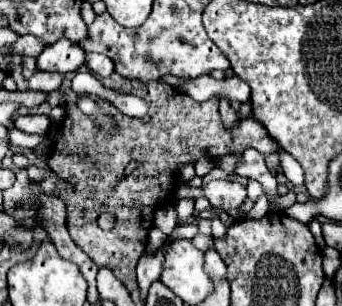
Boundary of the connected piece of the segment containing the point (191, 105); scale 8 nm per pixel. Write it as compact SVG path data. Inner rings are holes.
M73 73L65 75L65 81L61 85L61 91L65 93L63 101L65 101L65 109L67 109L67 117L61 123L63 135L53 145L53 153L51 153L49 161L47 161L49 169L53 173L57 173L57 177L61 177L61 179L65 179L65 181L69 181L73 185L73 191L63 191L61 193L63 201L67 203L67 229L69 229L71 239L97 263L97 267L109 267L115 273L115 277L127 289L137 289L135 265L137 265L137 261L141 259L141 255L145 251L147 233L153 227L153 223L151 223L153 217L151 215L155 215L155 209L157 209L155 205L163 205L169 199L171 201L175 199L177 167L183 165L183 163L197 163L199 159L209 157L209 153L217 153L217 159L219 159L219 157L223 157L227 153L243 153L247 147L255 147L259 153L269 155L279 145L269 137L267 129L263 129L263 125L259 121L255 121L253 117L247 117L247 119L239 121L233 129L227 129L223 125L223 121L221 121L221 115L219 115L219 99L217 97L211 97L211 99L207 99L203 103L197 103L189 95L179 93L177 89L173 93L171 85L153 81L153 83L147 83L147 87L145 87L143 83L135 83L135 81L123 79L117 73L105 77L103 85L109 87L109 89L117 89L121 93L135 93L135 95L143 97L145 103L149 105L149 113L147 113L147 119L133 119L133 117L127 117L127 115L119 113L111 103L103 101L105 113L115 117L115 125L117 127L115 127L115 133L111 133L111 135L103 133L103 137L101 137L93 129L93 121L89 121L89 117L75 107L77 95L71 89L71 79L73 79ZM131 159L141 161L141 167L137 167L129 177L123 177L121 173L123 173L125 165ZM99 213L111 213L115 217L115 225L113 225L111 231L103 231L97 225Z

